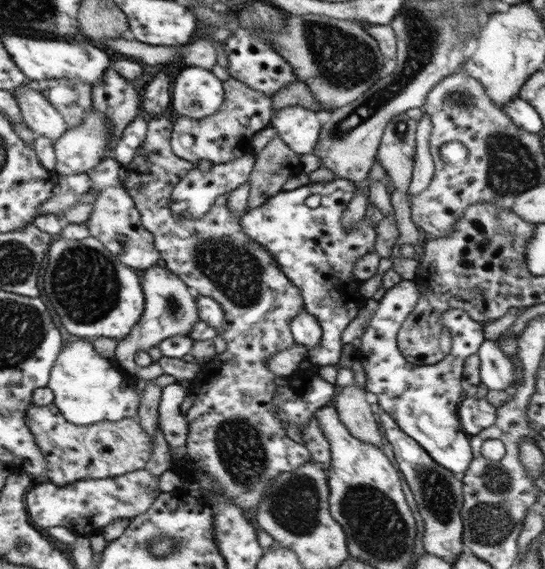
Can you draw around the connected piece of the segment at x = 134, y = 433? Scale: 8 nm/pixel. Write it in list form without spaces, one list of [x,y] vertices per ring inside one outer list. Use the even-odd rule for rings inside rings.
[[[32,403],[27,412],[27,424],[41,449],[41,456],[45,456],[48,462],[47,480],[61,487],[67,487],[75,481],[115,478],[141,471],[153,452],[153,437],[145,433],[138,417],[77,426],[69,422],[53,403],[46,406]]]

